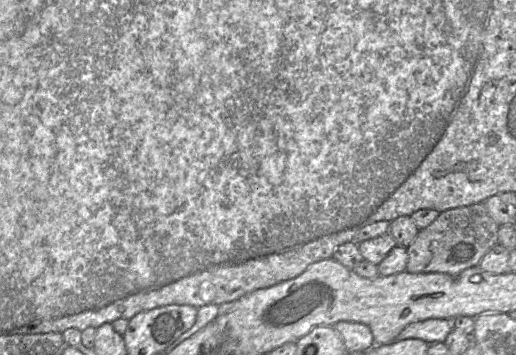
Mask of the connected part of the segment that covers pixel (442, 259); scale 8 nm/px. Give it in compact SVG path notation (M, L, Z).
M483 203L443 211L430 225L420 229L413 242L407 247L406 271L456 275L467 268L477 266L482 257L498 244L499 227Z

